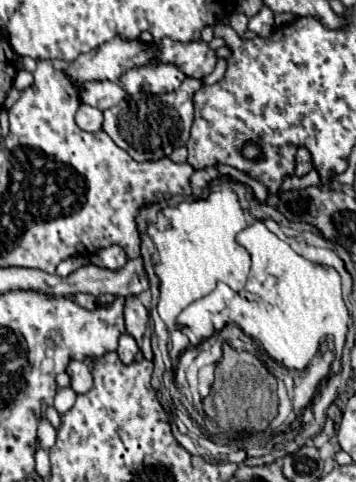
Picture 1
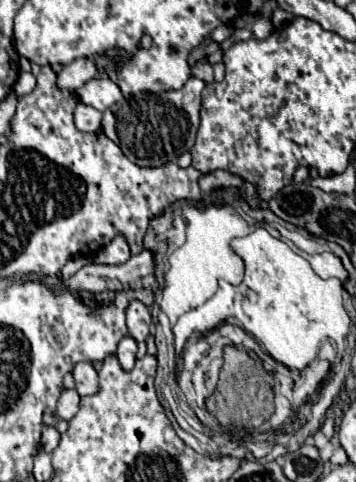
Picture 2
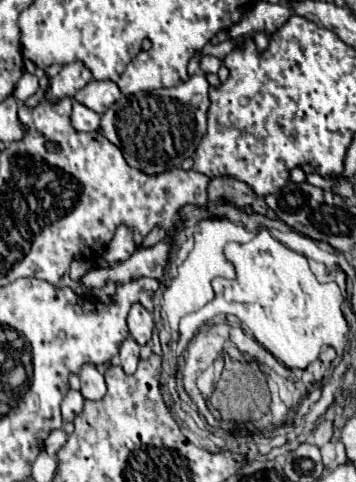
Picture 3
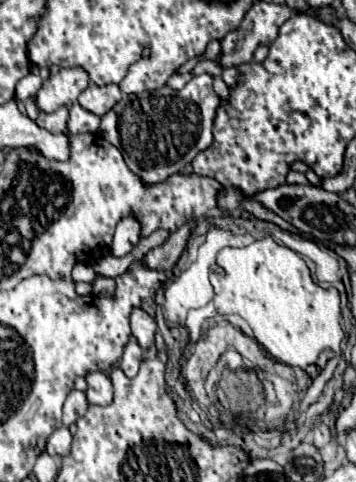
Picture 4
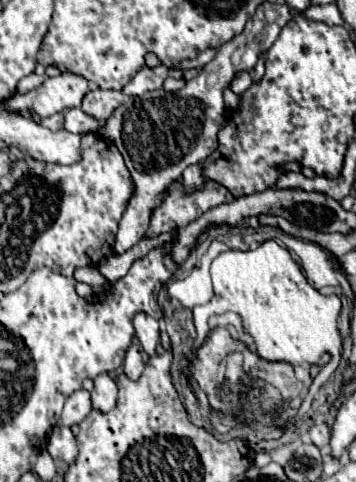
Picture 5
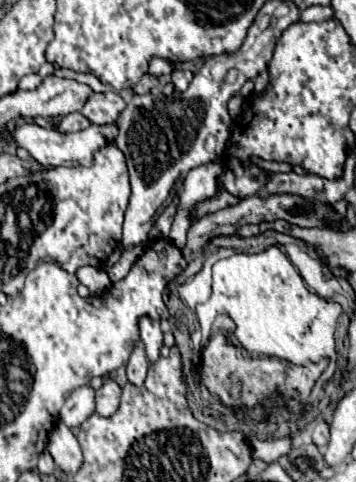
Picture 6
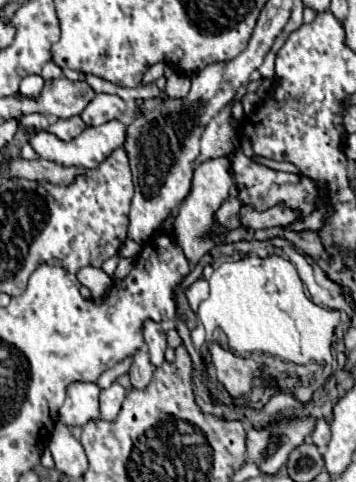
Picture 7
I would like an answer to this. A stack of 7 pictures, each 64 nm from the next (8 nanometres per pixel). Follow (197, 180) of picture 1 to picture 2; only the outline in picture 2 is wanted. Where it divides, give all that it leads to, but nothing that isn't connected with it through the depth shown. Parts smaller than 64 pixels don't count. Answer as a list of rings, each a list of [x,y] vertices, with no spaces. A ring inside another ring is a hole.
[[[214,170],[214,172],[208,172],[208,174],[202,174],[198,178],[198,186],[202,190],[202,194],[210,194],[212,190],[216,188],[222,188],[222,186],[242,186],[242,180],[240,176],[234,176],[234,174],[228,174],[226,170]]]

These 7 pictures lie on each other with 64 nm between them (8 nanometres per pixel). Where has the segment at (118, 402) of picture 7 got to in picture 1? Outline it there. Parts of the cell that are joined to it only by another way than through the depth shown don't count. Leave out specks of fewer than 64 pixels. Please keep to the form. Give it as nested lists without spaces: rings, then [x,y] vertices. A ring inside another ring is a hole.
[[[70,360],[70,364],[66,366],[66,374],[70,376],[70,388],[76,394],[84,394],[88,392],[88,388],[92,388],[92,374],[86,362]]]

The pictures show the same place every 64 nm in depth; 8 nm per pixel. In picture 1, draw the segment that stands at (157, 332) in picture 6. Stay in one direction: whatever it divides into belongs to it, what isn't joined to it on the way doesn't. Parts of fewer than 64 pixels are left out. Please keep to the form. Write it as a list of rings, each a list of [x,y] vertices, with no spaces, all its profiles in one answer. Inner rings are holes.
[[[128,296],[126,298],[124,322],[126,322],[128,334],[134,336],[140,342],[144,330],[148,328],[148,310],[142,306],[142,302],[136,296]]]

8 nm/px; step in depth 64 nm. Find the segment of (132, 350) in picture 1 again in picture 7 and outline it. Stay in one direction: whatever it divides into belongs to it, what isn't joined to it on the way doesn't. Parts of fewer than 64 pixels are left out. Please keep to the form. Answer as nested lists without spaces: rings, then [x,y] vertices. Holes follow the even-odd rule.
[[[142,346],[136,350],[136,354],[132,356],[132,366],[130,366],[130,382],[134,388],[146,388],[148,380],[152,378],[152,364],[148,360],[148,350]]]

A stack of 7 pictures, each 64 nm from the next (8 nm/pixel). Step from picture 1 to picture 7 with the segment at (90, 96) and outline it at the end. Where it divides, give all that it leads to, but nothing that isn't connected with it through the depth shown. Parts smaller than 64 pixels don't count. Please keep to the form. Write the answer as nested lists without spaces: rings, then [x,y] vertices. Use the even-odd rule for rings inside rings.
[[[96,94],[80,114],[88,126],[100,126],[118,120],[126,110],[126,102],[114,94]]]

